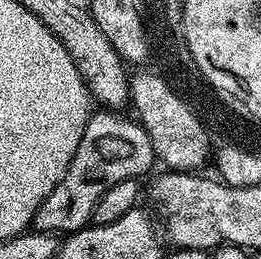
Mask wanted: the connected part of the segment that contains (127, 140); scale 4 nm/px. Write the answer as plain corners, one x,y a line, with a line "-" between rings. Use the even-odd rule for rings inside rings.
119,110
92,111
89,122
85,126
85,134
81,134
81,142
77,146
77,154
73,154
73,162
65,170
61,182
53,186
53,190
41,202
33,221
34,231
52,234
70,234
79,232
92,223
97,202
109,190
109,186
117,186
122,180
143,178
156,163
153,142
149,142
149,134
145,134
143,125
138,119
131,120

